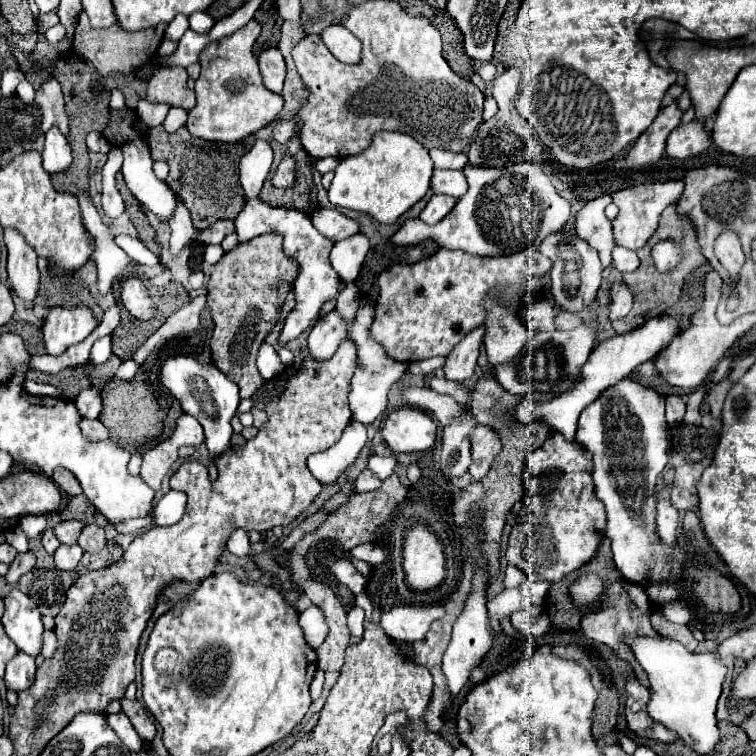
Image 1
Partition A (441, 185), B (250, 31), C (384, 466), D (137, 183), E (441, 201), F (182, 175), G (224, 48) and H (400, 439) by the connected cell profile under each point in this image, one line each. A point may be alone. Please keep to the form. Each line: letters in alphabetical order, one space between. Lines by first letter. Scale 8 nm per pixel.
A
B G
C
D
E
F
H

